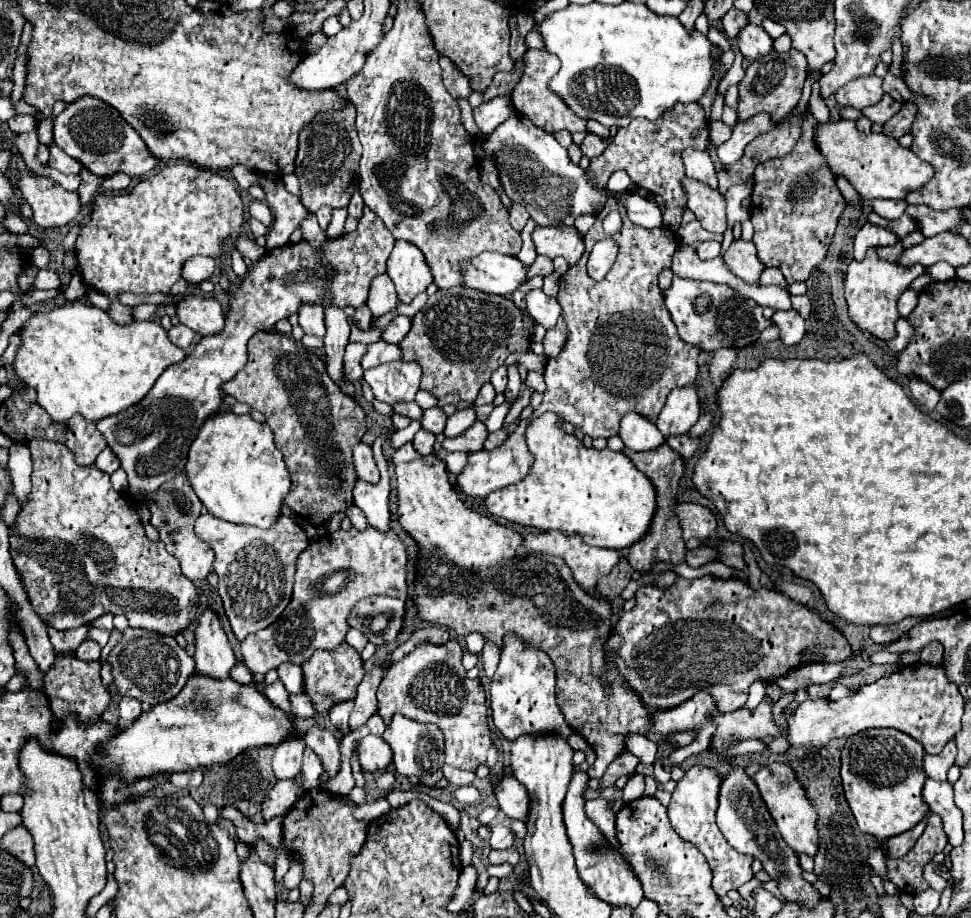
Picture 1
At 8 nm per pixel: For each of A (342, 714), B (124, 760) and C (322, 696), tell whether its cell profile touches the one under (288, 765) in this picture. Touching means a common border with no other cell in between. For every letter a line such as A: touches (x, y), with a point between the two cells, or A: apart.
A: apart
B: touches (285, 738)
C: apart

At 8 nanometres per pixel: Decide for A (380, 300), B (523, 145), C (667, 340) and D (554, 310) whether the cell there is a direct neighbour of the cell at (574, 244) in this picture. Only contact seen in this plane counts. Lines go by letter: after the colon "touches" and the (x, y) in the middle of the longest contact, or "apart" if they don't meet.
A: apart
B: touches (555, 225)
C: touches (583, 252)
D: apart

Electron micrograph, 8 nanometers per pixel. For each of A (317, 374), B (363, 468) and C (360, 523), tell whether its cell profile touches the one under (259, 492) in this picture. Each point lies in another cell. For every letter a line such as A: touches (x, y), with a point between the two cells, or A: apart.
A: touches (283, 459)
B: apart
C: apart

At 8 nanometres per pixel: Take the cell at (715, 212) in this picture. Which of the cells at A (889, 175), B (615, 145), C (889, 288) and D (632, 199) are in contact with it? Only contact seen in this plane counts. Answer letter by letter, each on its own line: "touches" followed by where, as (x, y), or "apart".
A: apart
B: touches (685, 192)
C: apart
D: apart

